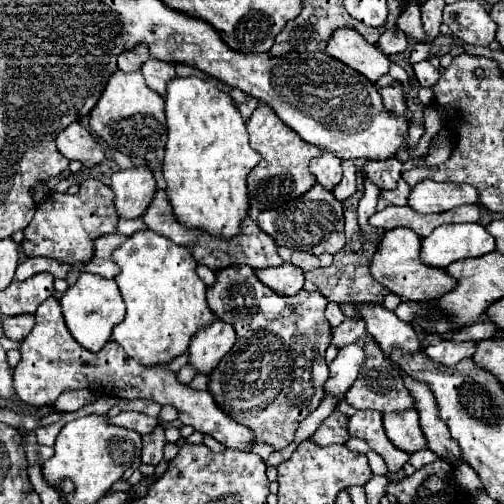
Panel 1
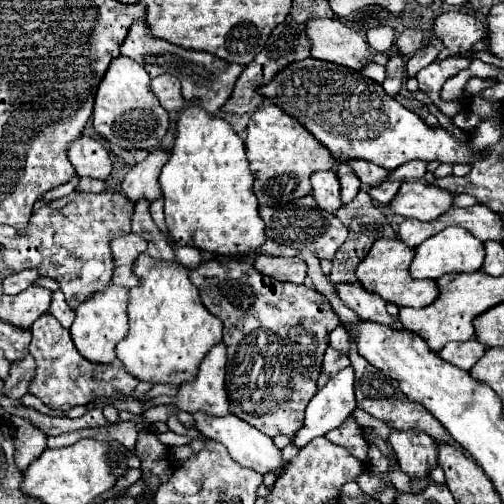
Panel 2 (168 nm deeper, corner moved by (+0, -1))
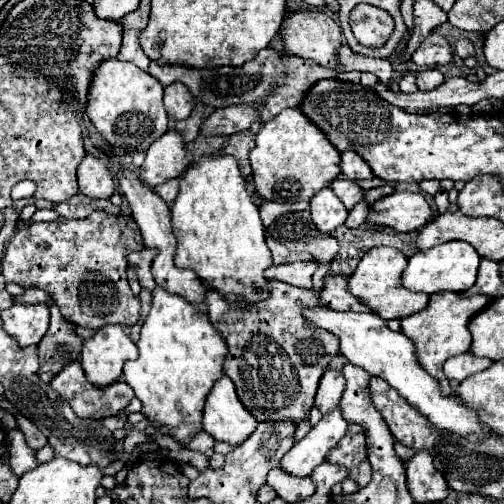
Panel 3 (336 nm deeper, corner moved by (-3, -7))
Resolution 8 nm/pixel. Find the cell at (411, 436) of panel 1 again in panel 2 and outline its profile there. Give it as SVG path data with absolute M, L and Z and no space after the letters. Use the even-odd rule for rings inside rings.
M393 431L389 441L399 469L409 477L429 477L437 467L437 443L423 431Z

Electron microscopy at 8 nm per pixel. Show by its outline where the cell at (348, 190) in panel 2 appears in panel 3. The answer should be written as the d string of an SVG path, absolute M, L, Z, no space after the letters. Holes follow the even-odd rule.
M334 179L332 181L332 191L336 193L336 197L344 203L344 207L350 211L362 197L364 197L364 191L362 187L352 181L352 179Z

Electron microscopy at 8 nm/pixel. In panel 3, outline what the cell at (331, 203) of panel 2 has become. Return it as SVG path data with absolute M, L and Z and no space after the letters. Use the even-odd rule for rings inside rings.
M330 187L320 189L310 199L310 213L312 221L318 225L322 233L334 233L334 229L342 225L348 217L348 211L342 207L342 201L334 195Z

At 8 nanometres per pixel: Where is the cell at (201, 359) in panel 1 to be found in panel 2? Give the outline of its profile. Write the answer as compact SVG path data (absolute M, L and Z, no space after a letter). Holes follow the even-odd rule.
M219 343L207 353L207 357L199 367L199 375L193 383L181 385L179 393L174 397L162 395L150 400L145 408L164 404L173 404L179 411L187 411L187 413L203 411L209 415L229 415L229 399L225 393L225 345Z

